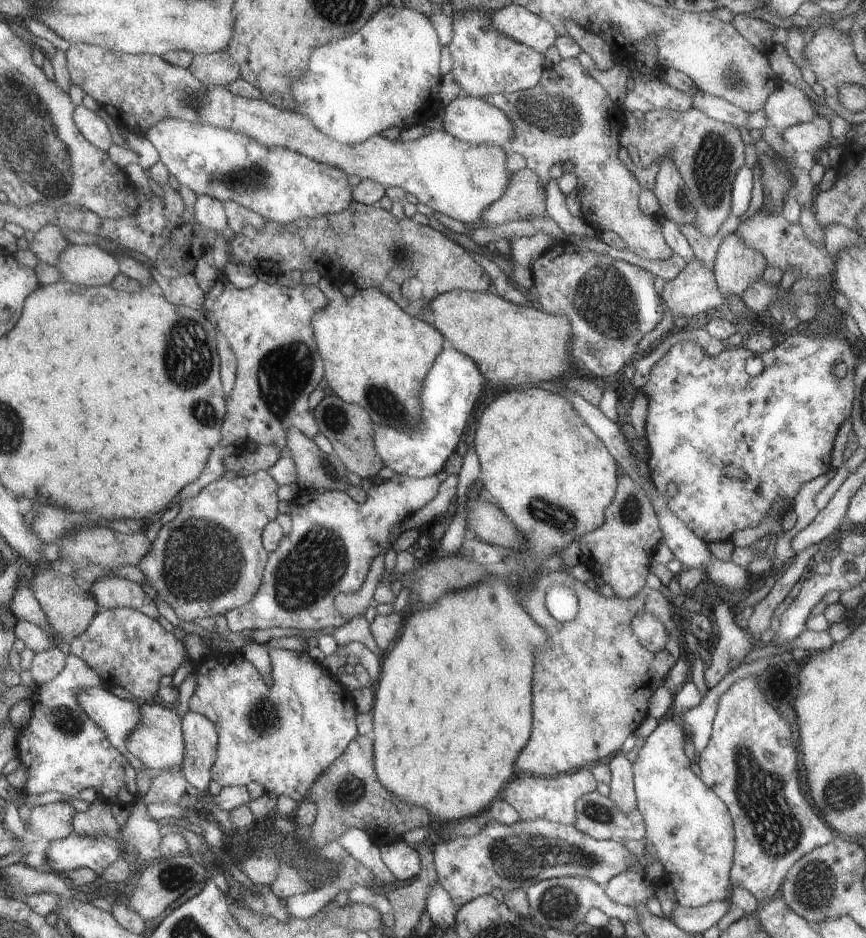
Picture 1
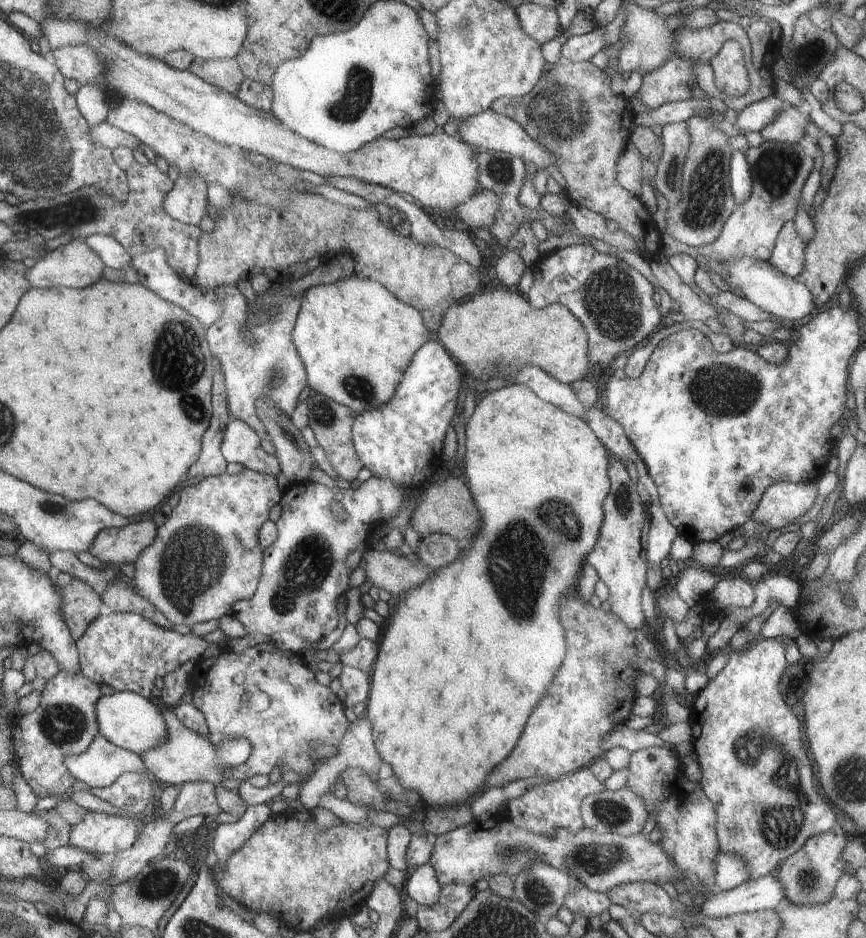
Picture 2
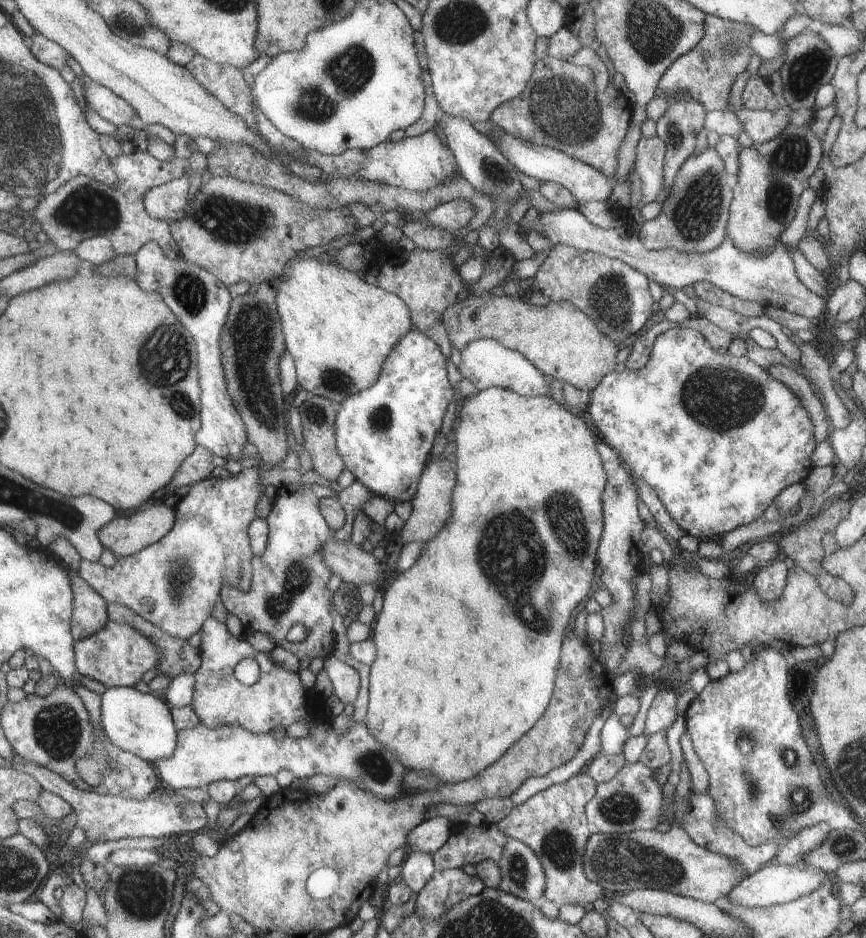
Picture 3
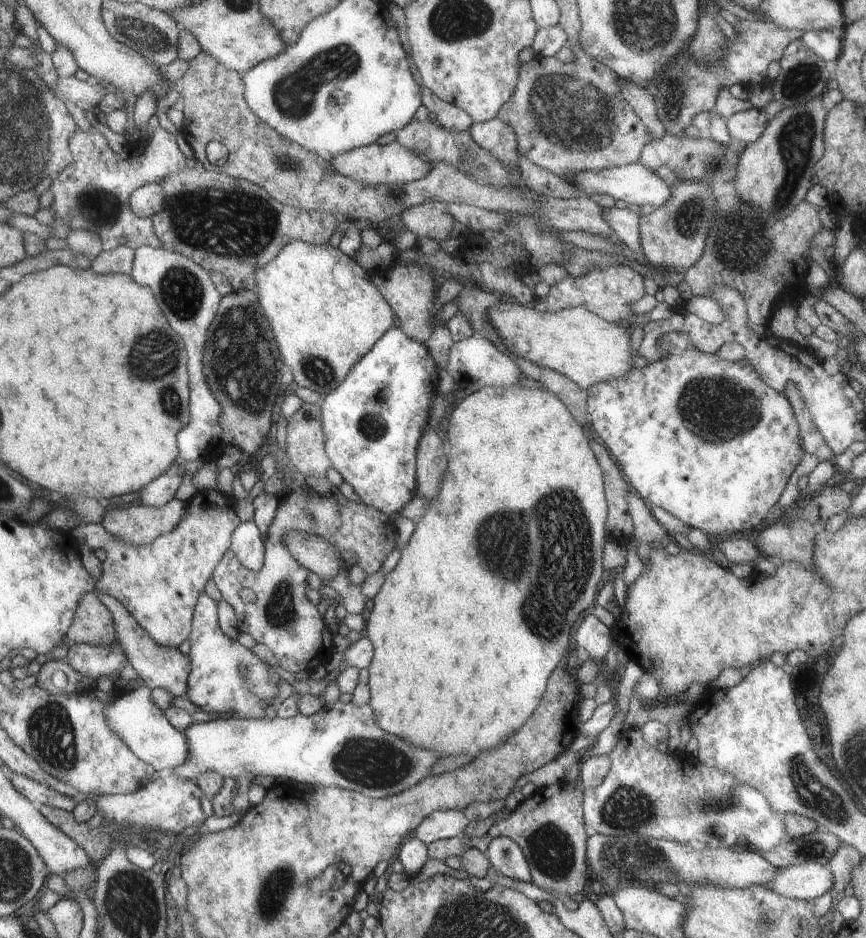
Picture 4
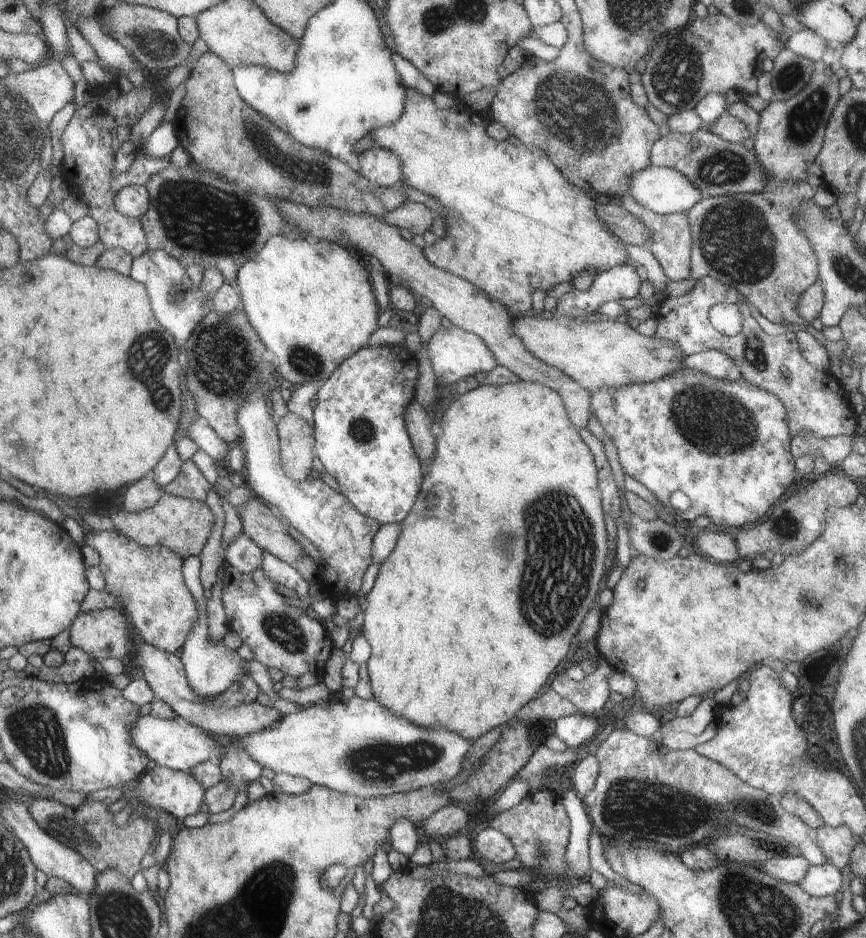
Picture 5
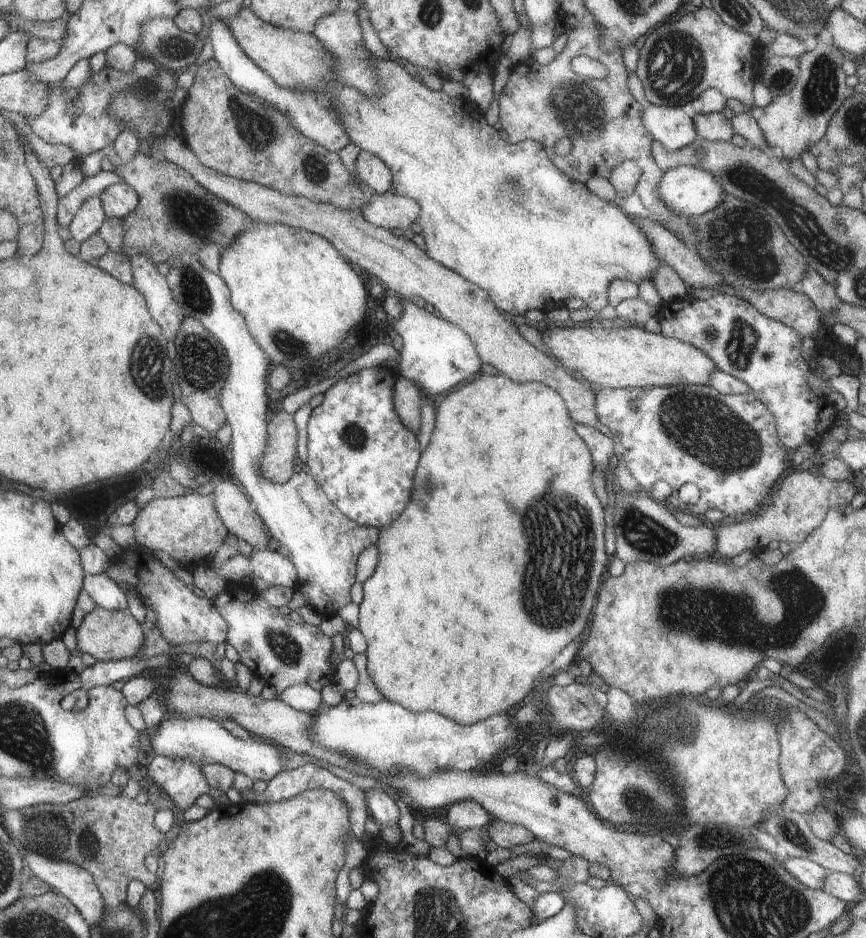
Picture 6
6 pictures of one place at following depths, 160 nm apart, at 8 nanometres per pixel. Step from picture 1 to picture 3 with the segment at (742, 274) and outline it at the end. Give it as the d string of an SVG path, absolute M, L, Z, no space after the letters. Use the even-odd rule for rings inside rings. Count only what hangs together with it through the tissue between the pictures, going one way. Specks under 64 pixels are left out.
M789 124L776 138L753 143L739 154L739 173L732 183L734 192L730 205L726 237L745 253L768 253L775 249L780 234L796 214L798 196L808 188L808 178L818 168L822 156L819 136L807 126Z

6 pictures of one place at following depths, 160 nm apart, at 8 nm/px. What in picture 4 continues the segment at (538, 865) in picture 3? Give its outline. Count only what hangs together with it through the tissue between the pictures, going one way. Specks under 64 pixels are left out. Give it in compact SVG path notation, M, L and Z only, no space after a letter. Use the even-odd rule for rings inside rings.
M508 837L493 838L486 854L491 866L502 876L508 876L516 882L533 882L528 859L515 840Z

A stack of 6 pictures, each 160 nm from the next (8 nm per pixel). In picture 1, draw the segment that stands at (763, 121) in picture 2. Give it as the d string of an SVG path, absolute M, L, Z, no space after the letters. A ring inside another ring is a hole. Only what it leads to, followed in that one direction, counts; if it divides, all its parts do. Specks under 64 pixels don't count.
M782 82L781 86L769 96L764 106L768 124L779 127L791 127L809 123L816 112L815 103L808 95L791 82Z

